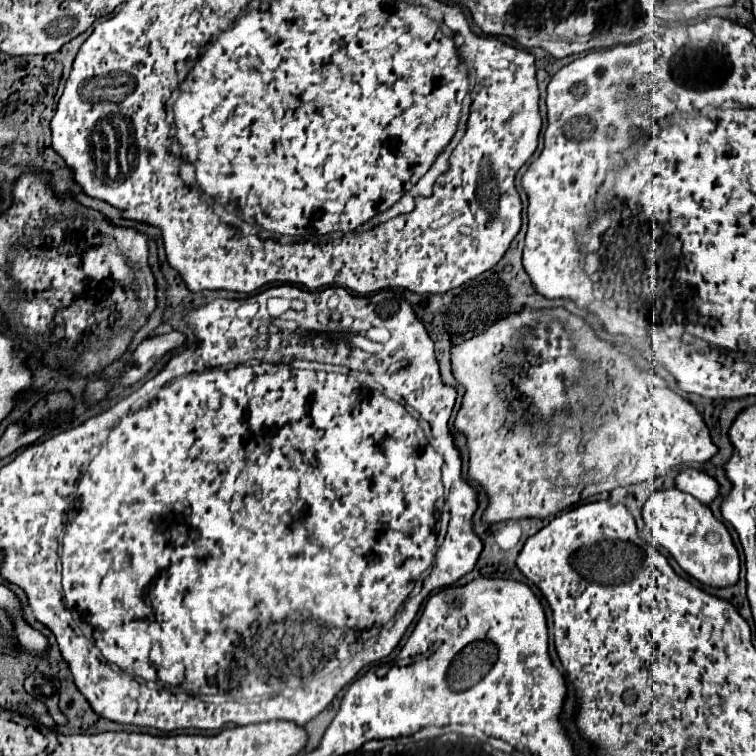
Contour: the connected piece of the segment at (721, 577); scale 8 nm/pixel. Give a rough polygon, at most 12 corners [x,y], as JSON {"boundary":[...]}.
{"boundary":[[654,490],[644,524],[704,586],[738,582],[738,550],[706,504]]}

